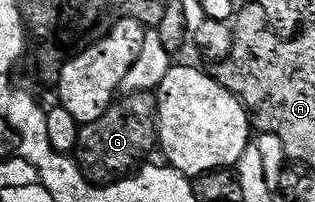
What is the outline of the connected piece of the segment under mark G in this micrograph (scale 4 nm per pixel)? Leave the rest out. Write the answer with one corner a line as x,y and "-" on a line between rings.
142,91
132,95
123,95
112,103
108,111
97,121
84,123
79,129
77,162
80,167
107,175
118,167
131,167
142,164
147,154
157,147
159,138
159,100
156,92

